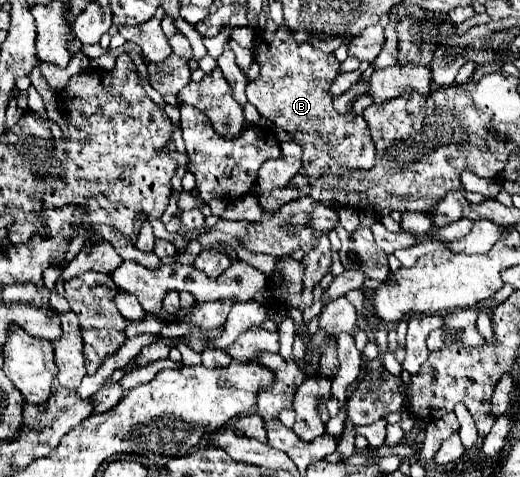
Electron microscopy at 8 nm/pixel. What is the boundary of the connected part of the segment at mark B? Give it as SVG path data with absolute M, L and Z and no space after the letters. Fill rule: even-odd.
M269 20L265 30L257 36L257 42L253 46L253 56L261 66L261 76L247 84L247 98L259 110L263 118L271 120L275 126L285 130L293 138L293 142L301 146L303 168L299 170L299 174L317 178L323 174L345 174L357 168L363 168L363 170L373 168L375 148L373 148L373 140L369 136L369 128L363 116L355 116L353 112L349 112L347 116L341 116L333 110L333 98L329 94L329 86L339 74L339 62L335 60L333 54L325 54L307 42L297 44L293 40L293 34L285 26L277 28Z

